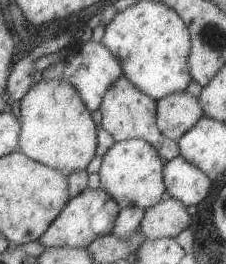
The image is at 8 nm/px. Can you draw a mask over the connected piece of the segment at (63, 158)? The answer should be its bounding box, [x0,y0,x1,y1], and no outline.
[19,80,96,175]

